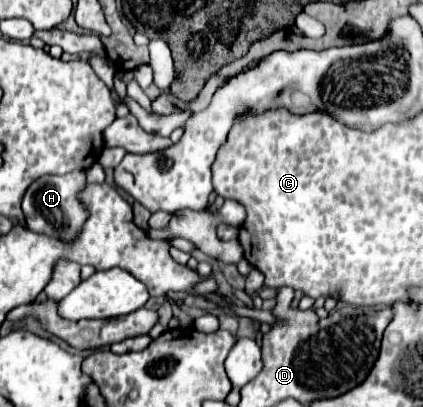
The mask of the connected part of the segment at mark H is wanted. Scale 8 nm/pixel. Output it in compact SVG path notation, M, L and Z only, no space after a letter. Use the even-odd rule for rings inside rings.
M82 169L72 171L68 175L40 177L36 183L32 183L28 187L28 191L24 193L24 199L22 199L22 211L24 211L26 227L36 231L36 233L44 233L44 235L50 235L50 237L72 241L76 237L76 231L80 231L80 227L88 219L86 209L76 199L76 193L84 185L86 185L86 173Z

